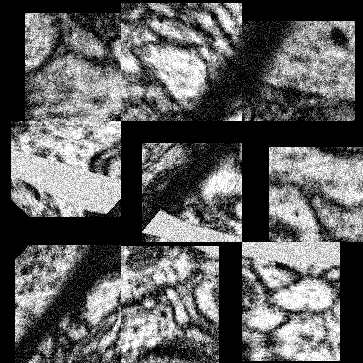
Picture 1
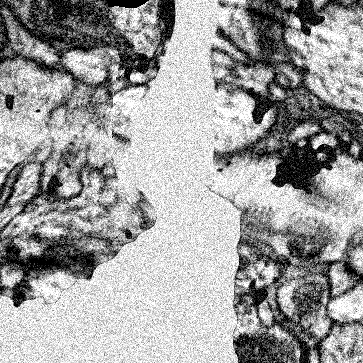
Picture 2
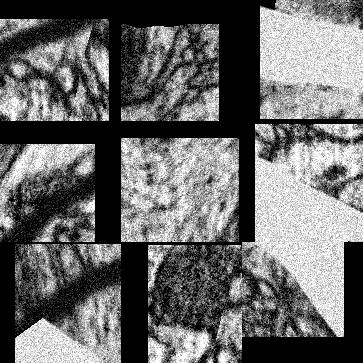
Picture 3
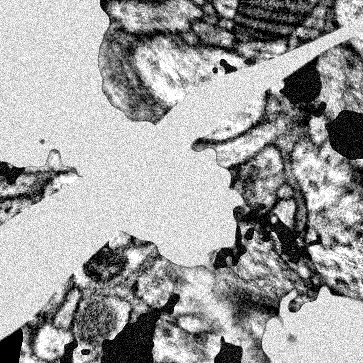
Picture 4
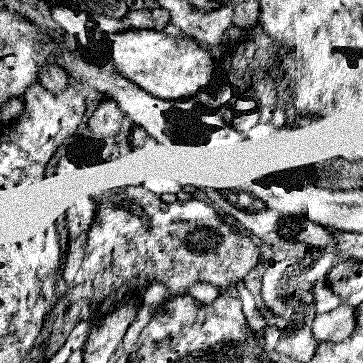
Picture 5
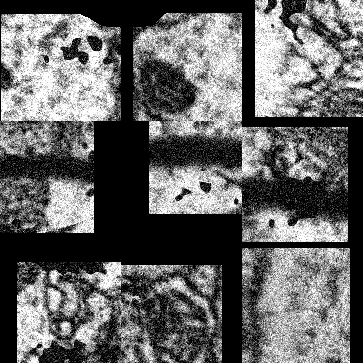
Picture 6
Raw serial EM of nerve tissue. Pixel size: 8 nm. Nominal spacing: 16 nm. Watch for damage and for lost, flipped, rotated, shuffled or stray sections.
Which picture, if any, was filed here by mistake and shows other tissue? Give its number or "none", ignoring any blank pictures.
6

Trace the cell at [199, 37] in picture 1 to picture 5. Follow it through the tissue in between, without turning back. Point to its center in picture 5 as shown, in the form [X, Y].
[157, 20]

